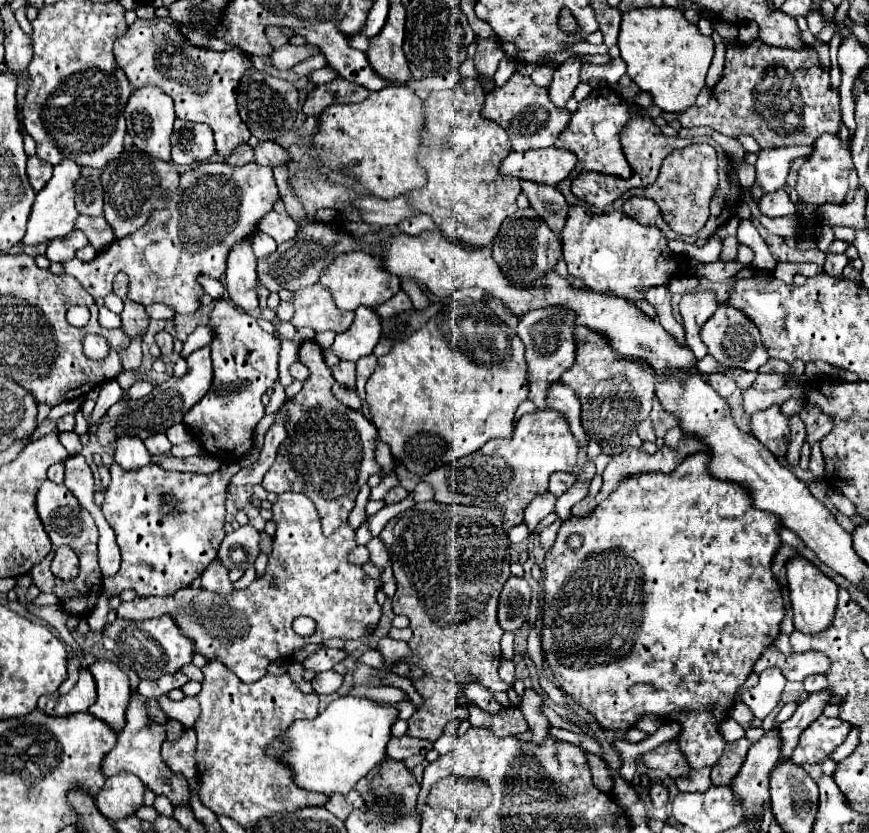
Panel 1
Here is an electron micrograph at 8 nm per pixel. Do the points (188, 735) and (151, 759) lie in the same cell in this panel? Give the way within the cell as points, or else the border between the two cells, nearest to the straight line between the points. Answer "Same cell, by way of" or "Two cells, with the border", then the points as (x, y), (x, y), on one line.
Two cells, with the border (186, 729), (176, 742), (164, 743), (162, 757), (169, 768), (172, 768), (175, 772), (183, 773), (188, 781)

